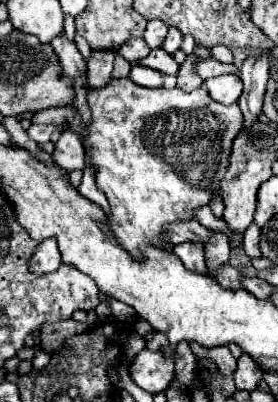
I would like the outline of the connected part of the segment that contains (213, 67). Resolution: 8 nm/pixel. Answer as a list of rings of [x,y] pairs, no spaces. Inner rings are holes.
[[[205,58],[205,60],[197,60],[195,72],[203,80],[209,80],[209,78],[221,76],[221,74],[239,74],[239,68],[233,66],[233,64],[221,64],[221,62],[213,60],[213,58]]]

